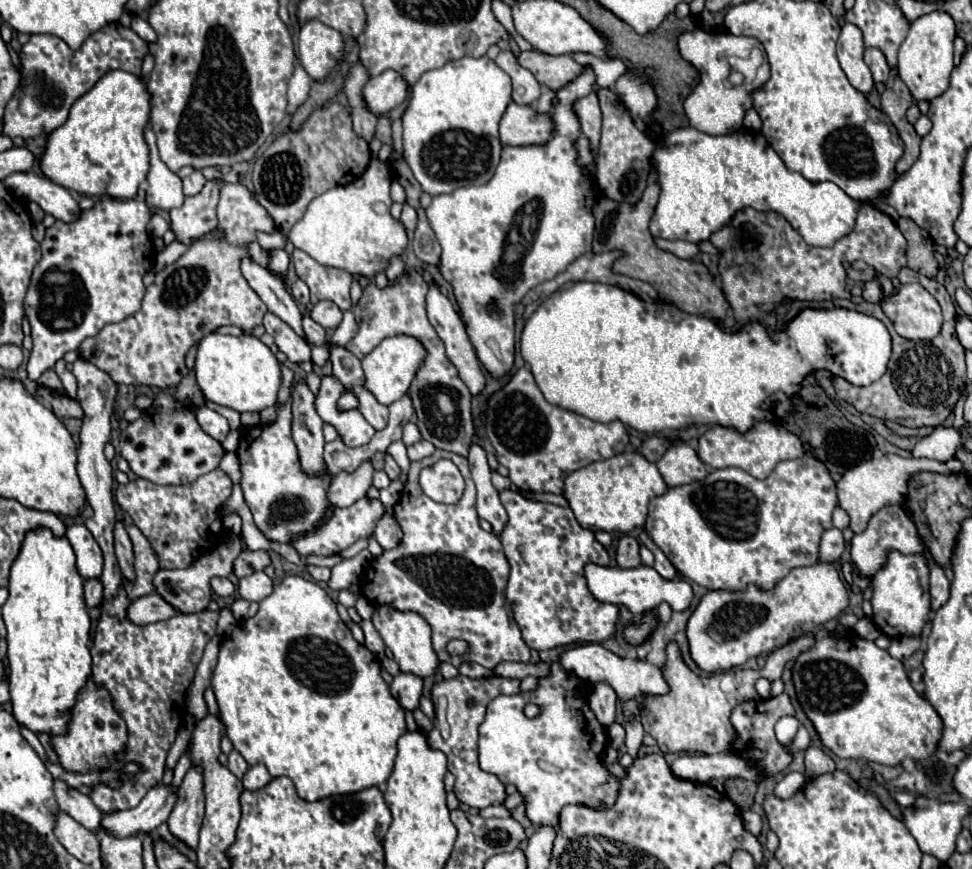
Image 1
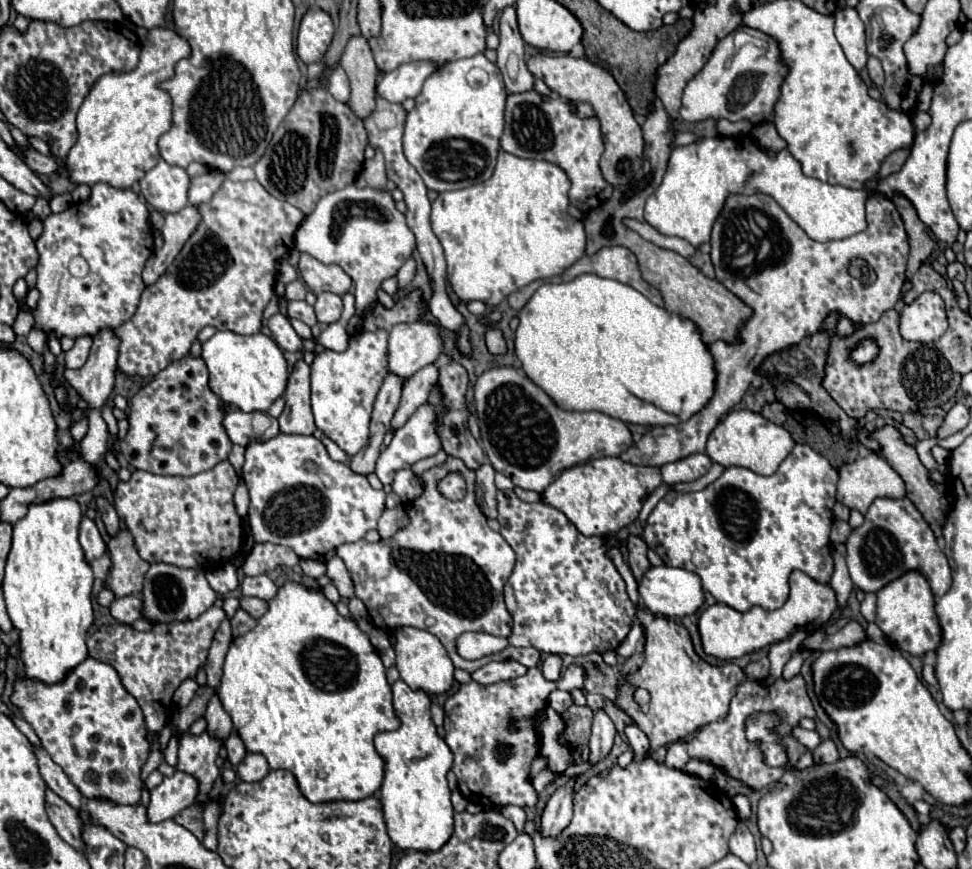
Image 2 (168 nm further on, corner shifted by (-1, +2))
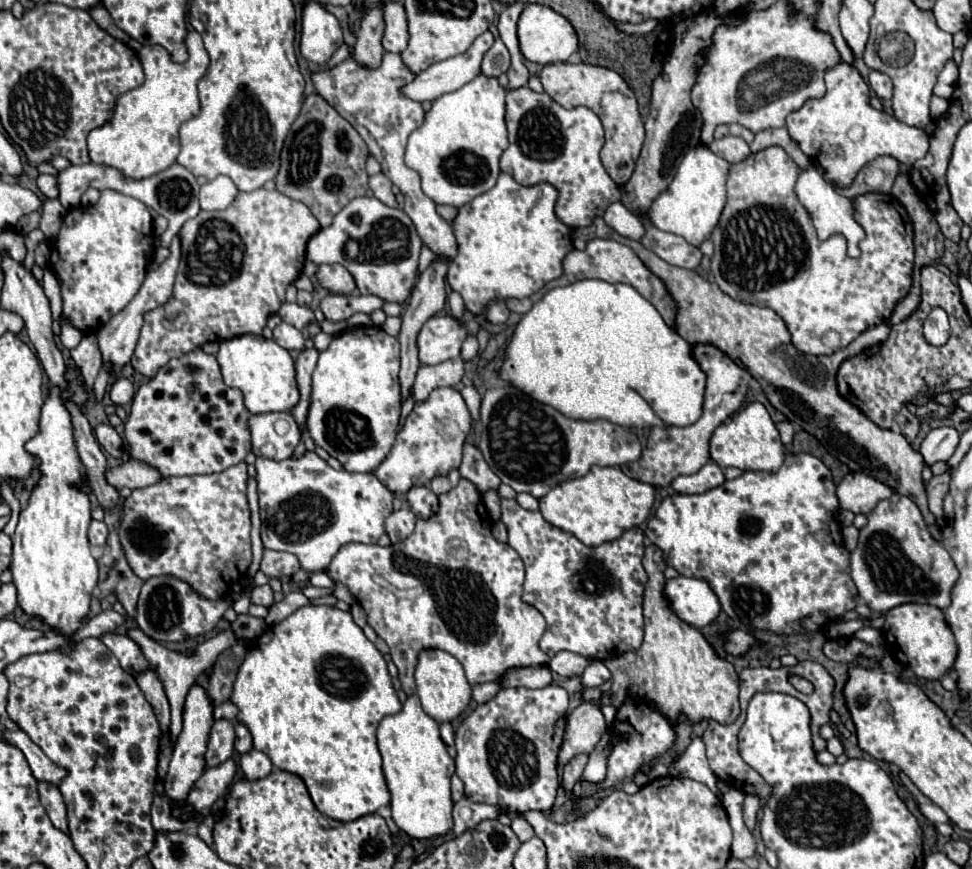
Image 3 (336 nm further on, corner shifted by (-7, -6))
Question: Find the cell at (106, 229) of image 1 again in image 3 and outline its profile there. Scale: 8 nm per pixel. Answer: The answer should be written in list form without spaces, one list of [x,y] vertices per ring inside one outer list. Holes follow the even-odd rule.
[[[107,189],[95,205],[71,209],[51,247],[51,269],[61,283],[63,315],[83,333],[91,333],[127,307],[153,259],[153,241],[151,213],[133,197]]]

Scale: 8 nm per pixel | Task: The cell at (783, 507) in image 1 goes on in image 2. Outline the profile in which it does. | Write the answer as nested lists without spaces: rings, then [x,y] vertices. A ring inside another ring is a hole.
[[[795,445],[771,477],[757,475],[743,467],[727,467],[721,477],[709,483],[703,491],[667,491],[667,495],[651,511],[643,539],[665,565],[681,567],[699,575],[703,589],[709,591],[719,603],[725,603],[737,611],[747,611],[753,605],[763,609],[779,609],[787,601],[787,579],[793,569],[799,569],[823,583],[831,579],[833,559],[829,549],[829,531],[833,525],[831,509],[837,501],[835,489],[837,471],[829,465],[829,461],[815,453],[809,445]],[[695,553],[703,553],[709,563],[693,563]]]

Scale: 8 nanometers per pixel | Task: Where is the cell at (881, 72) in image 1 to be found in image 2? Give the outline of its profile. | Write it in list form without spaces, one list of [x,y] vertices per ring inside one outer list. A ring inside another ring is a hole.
[[[869,57],[869,61],[867,61],[867,71],[869,71],[869,77],[871,77],[871,81],[877,85],[877,87],[881,87],[883,85],[883,81],[885,81],[885,75],[883,75],[883,67],[881,67],[881,61],[877,59],[877,57]]]

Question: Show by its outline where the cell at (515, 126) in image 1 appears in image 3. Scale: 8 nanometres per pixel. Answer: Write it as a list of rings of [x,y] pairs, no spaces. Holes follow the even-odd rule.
[[[529,87],[507,89],[505,105],[507,105],[505,119],[509,129],[509,147],[501,155],[501,163],[499,163],[501,171],[515,177],[519,185],[539,185],[543,181],[553,185],[559,193],[555,201],[555,215],[559,217],[559,221],[563,221],[567,227],[587,227],[595,217],[603,215],[607,205],[621,199],[619,185],[607,175],[607,171],[601,165],[599,151],[605,143],[603,125],[591,109],[587,107],[575,107],[571,111],[563,109],[547,93],[535,93]]]

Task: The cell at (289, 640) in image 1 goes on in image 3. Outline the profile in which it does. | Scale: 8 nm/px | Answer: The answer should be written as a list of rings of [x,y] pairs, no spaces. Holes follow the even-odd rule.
[[[305,605],[279,625],[269,627],[249,645],[231,701],[239,707],[237,719],[249,727],[255,749],[265,753],[275,767],[299,775],[323,815],[337,821],[355,821],[389,805],[391,797],[381,769],[375,731],[383,717],[401,709],[401,703],[383,655],[365,637],[361,627],[353,623],[349,611]]]

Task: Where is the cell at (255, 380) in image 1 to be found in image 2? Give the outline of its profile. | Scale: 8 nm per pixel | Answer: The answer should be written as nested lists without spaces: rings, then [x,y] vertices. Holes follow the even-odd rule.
[[[217,331],[209,341],[203,343],[201,353],[209,369],[209,387],[211,391],[229,405],[239,407],[241,411],[267,411],[275,399],[279,399],[287,385],[287,361],[267,335],[237,335],[231,331]]]

